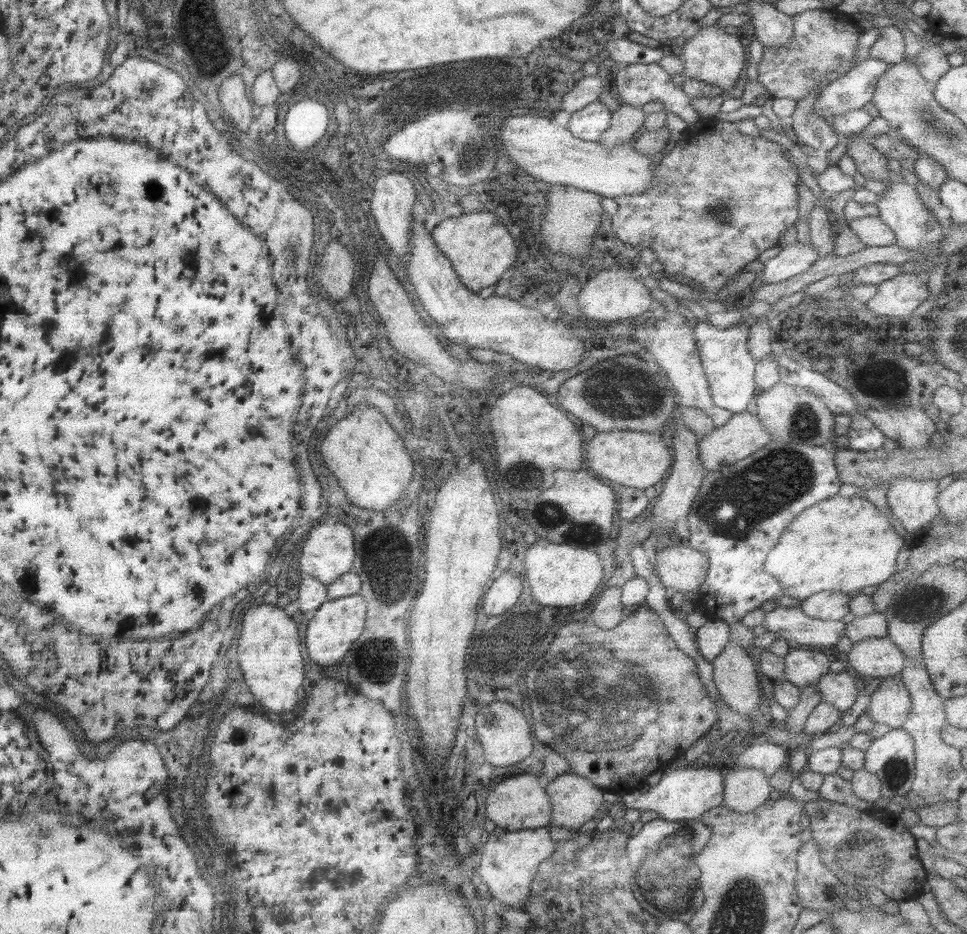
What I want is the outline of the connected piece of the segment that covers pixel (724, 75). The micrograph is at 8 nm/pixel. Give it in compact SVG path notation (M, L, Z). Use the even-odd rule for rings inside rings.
M716 24L709 27L695 26L695 28L696 33L685 41L679 56L682 62L682 76L717 86L723 92L729 90L737 82L741 70L744 69L743 66L747 66L748 63L738 36L725 34Z

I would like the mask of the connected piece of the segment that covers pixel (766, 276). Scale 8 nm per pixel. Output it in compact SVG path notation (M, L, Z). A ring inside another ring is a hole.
M795 240L787 241L787 245L781 247L776 256L763 264L757 283L777 283L787 280L807 270L817 258L817 253L810 242L803 245L800 242L796 243Z

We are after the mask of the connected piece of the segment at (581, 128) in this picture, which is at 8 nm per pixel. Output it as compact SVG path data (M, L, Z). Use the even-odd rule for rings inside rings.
M598 100L570 113L567 130L575 137L585 141L597 141L607 130L611 112Z

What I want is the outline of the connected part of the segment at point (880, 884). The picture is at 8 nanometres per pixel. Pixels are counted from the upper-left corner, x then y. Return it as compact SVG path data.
M818 798L806 802L803 809L808 811L810 840L815 843L821 862L841 884L855 888L874 886L896 902L914 899L919 893L926 874L919 862L915 838L893 808L859 810Z

